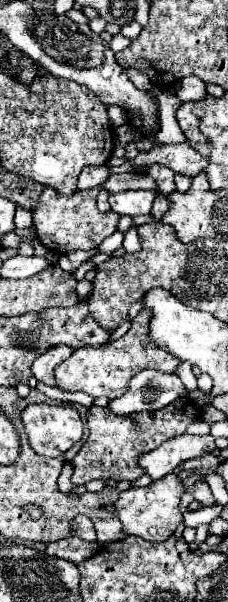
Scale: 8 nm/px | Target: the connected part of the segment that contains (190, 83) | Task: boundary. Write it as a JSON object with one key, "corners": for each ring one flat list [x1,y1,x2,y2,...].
{"corners":[[196,76,182,78,182,82,178,82,178,86,176,86,176,96,180,100,198,100,198,98,204,98,206,96,204,82,198,80]]}

